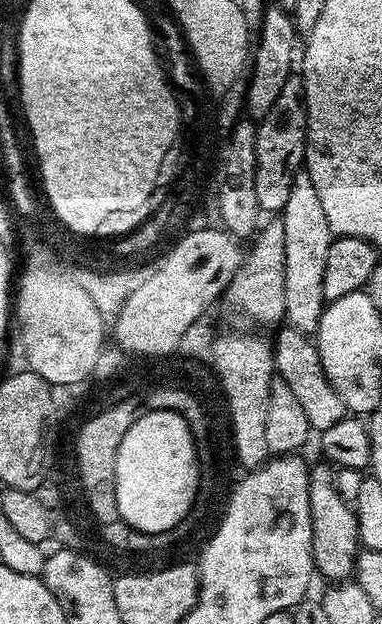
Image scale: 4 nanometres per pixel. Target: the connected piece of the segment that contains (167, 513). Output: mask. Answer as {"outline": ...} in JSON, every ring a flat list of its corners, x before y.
{"outline":[[146,410,139,414,136,424,132,424,124,440,120,440,120,452,116,452,114,504,117,517,142,533,163,533,185,520,193,508,198,490,198,456,189,421,174,410]]}

